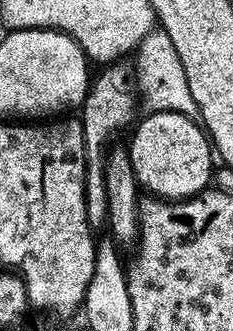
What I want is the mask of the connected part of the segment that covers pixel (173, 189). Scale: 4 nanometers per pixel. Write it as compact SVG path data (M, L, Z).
M150 112L145 117L127 145L138 186L165 201L191 198L206 190L215 170L210 155L213 147L204 128L177 112Z

